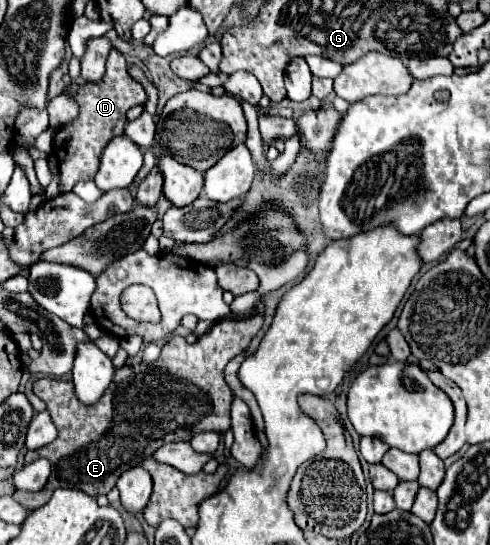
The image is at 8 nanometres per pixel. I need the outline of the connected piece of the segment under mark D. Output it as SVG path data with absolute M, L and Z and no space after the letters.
M112 48L110 56L108 56L108 68L106 68L104 82L82 84L74 98L80 106L80 116L74 122L70 122L68 128L56 130L56 138L54 138L54 156L58 158L58 164L60 164L62 192L70 192L74 188L74 184L80 180L94 178L104 146L114 136L124 132L126 112L136 104L144 104L146 92L136 80L132 80L128 76L126 60L124 60L122 52Z

